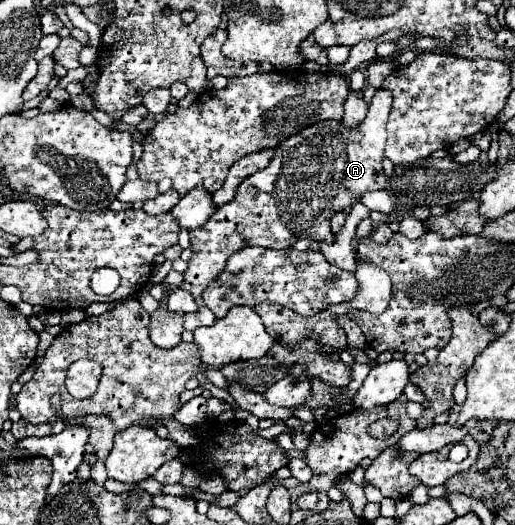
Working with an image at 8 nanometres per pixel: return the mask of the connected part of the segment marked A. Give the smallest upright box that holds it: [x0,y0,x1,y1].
[181,89,391,331]

